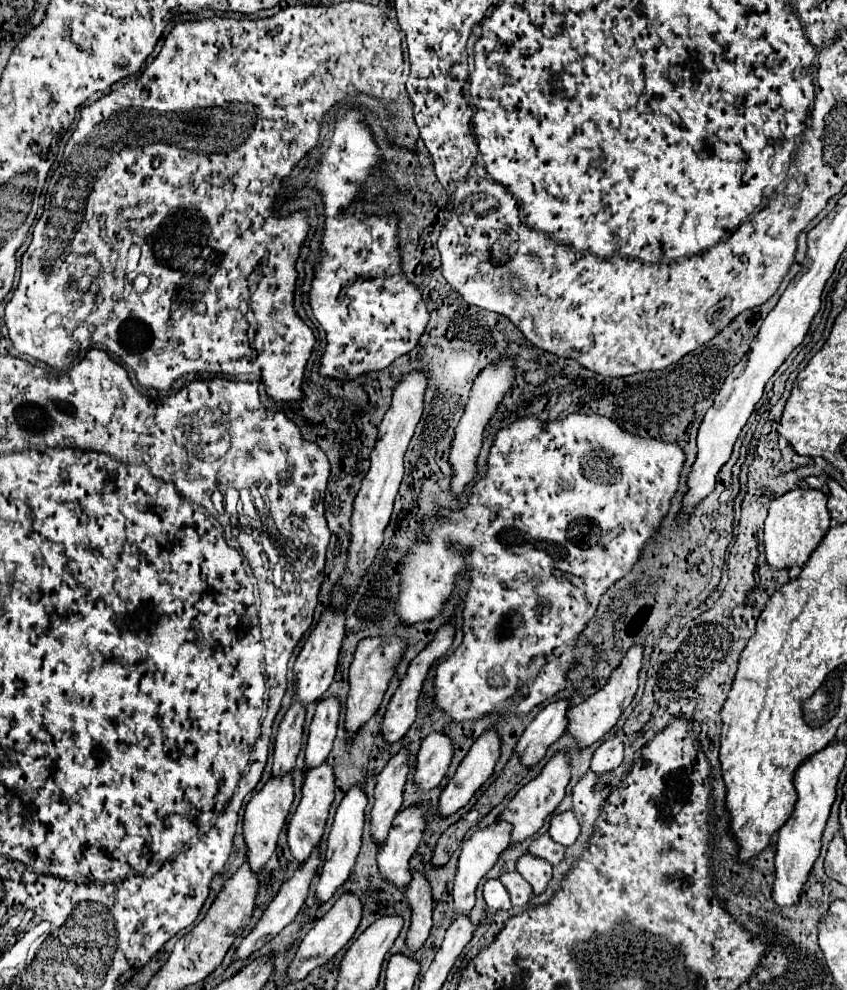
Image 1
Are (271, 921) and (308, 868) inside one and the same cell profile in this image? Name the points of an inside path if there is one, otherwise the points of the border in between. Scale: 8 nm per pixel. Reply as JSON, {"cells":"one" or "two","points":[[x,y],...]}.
{"cells":"one","points":[[285,893]]}

